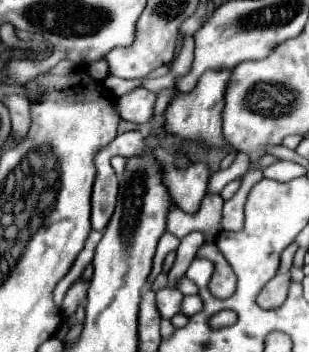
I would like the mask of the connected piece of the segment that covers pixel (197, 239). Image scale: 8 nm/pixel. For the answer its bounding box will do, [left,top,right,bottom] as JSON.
[169,231,205,287]

